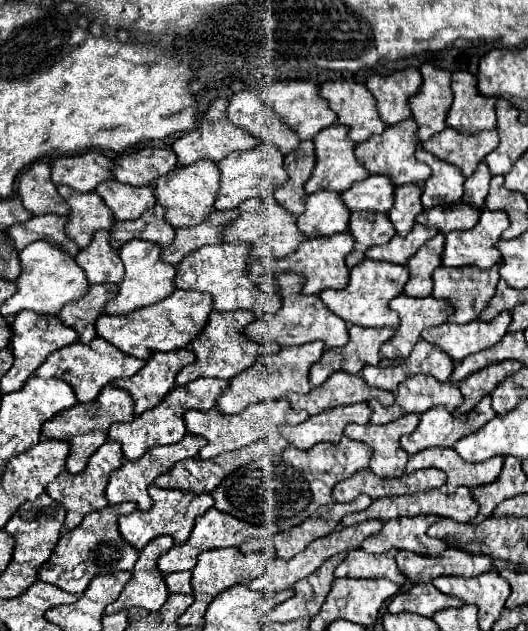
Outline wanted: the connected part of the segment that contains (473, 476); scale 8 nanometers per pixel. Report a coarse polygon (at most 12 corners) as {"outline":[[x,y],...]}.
{"outline":[[425,448],[409,458],[407,472],[441,468],[445,490],[493,482],[503,456],[469,464],[453,448]]}

